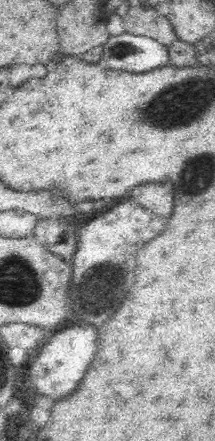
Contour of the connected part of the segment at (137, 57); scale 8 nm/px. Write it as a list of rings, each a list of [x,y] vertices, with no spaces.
[[[124,31],[119,35],[110,35],[103,44],[103,58],[101,64],[113,71],[142,74],[169,64],[168,47],[144,35],[134,35]]]

